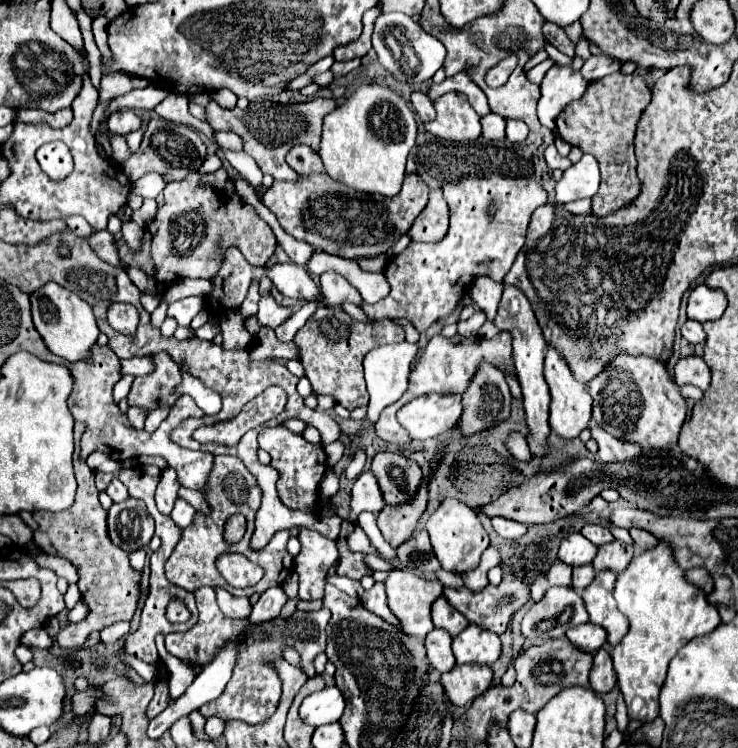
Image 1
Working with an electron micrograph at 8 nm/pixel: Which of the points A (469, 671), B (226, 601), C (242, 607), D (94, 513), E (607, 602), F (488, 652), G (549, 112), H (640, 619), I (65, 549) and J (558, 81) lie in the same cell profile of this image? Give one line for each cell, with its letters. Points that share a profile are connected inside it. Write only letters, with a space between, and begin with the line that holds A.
A
B C
D I
E
F
G J
H

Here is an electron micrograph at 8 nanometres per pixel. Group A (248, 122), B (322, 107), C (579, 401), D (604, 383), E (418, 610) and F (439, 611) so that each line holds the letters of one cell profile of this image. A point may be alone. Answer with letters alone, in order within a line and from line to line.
A B
C
D
E
F

